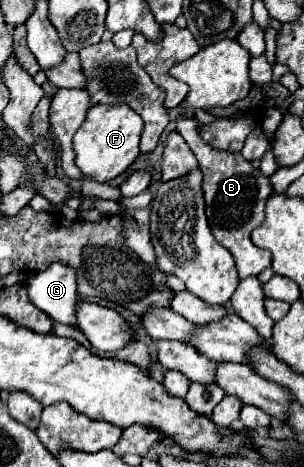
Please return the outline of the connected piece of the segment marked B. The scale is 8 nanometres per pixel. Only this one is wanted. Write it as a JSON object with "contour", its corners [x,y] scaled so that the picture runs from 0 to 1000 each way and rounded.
{"contour":[[[582,244],[582,283],[609,296],[635,330],[648,334],[655,360],[668,364],[668,411],[681,433],[681,467],[701,493],[707,514],[734,522],[773,552],[786,600],[806,600],[819,591],[859,587],[878,570],[891,570],[891,540],[845,531],[826,518],[826,493],[845,488],[872,467],[872,433],[891,420],[891,390],[878,377],[859,373],[852,360],[839,360],[826,347],[813,347],[793,325],[740,325],[688,313],[668,304],[655,287],[655,261],[641,248]]]}

